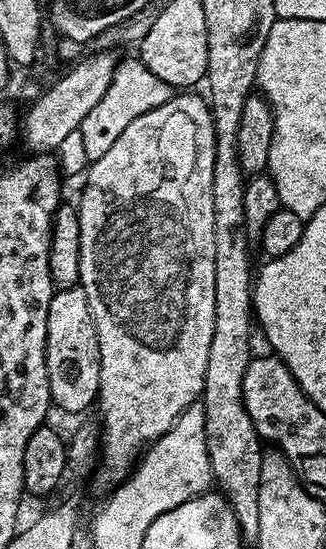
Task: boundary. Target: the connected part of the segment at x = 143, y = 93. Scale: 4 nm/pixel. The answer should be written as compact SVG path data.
M141 57L126 58L123 62L121 59L115 65L112 84L108 84L104 100L100 100L100 104L96 104L96 108L92 108L92 112L88 112L88 116L84 116L84 120L78 125L77 137L82 138L82 154L86 157L85 161L91 163L100 160L100 156L104 156L104 152L108 152L108 148L116 144L116 136L120 136L120 132L124 132L124 128L128 128L128 124L132 124L136 116L144 116L144 112L160 108L160 104L173 98L175 93L175 87L164 84L160 76L155 76L142 63Z

